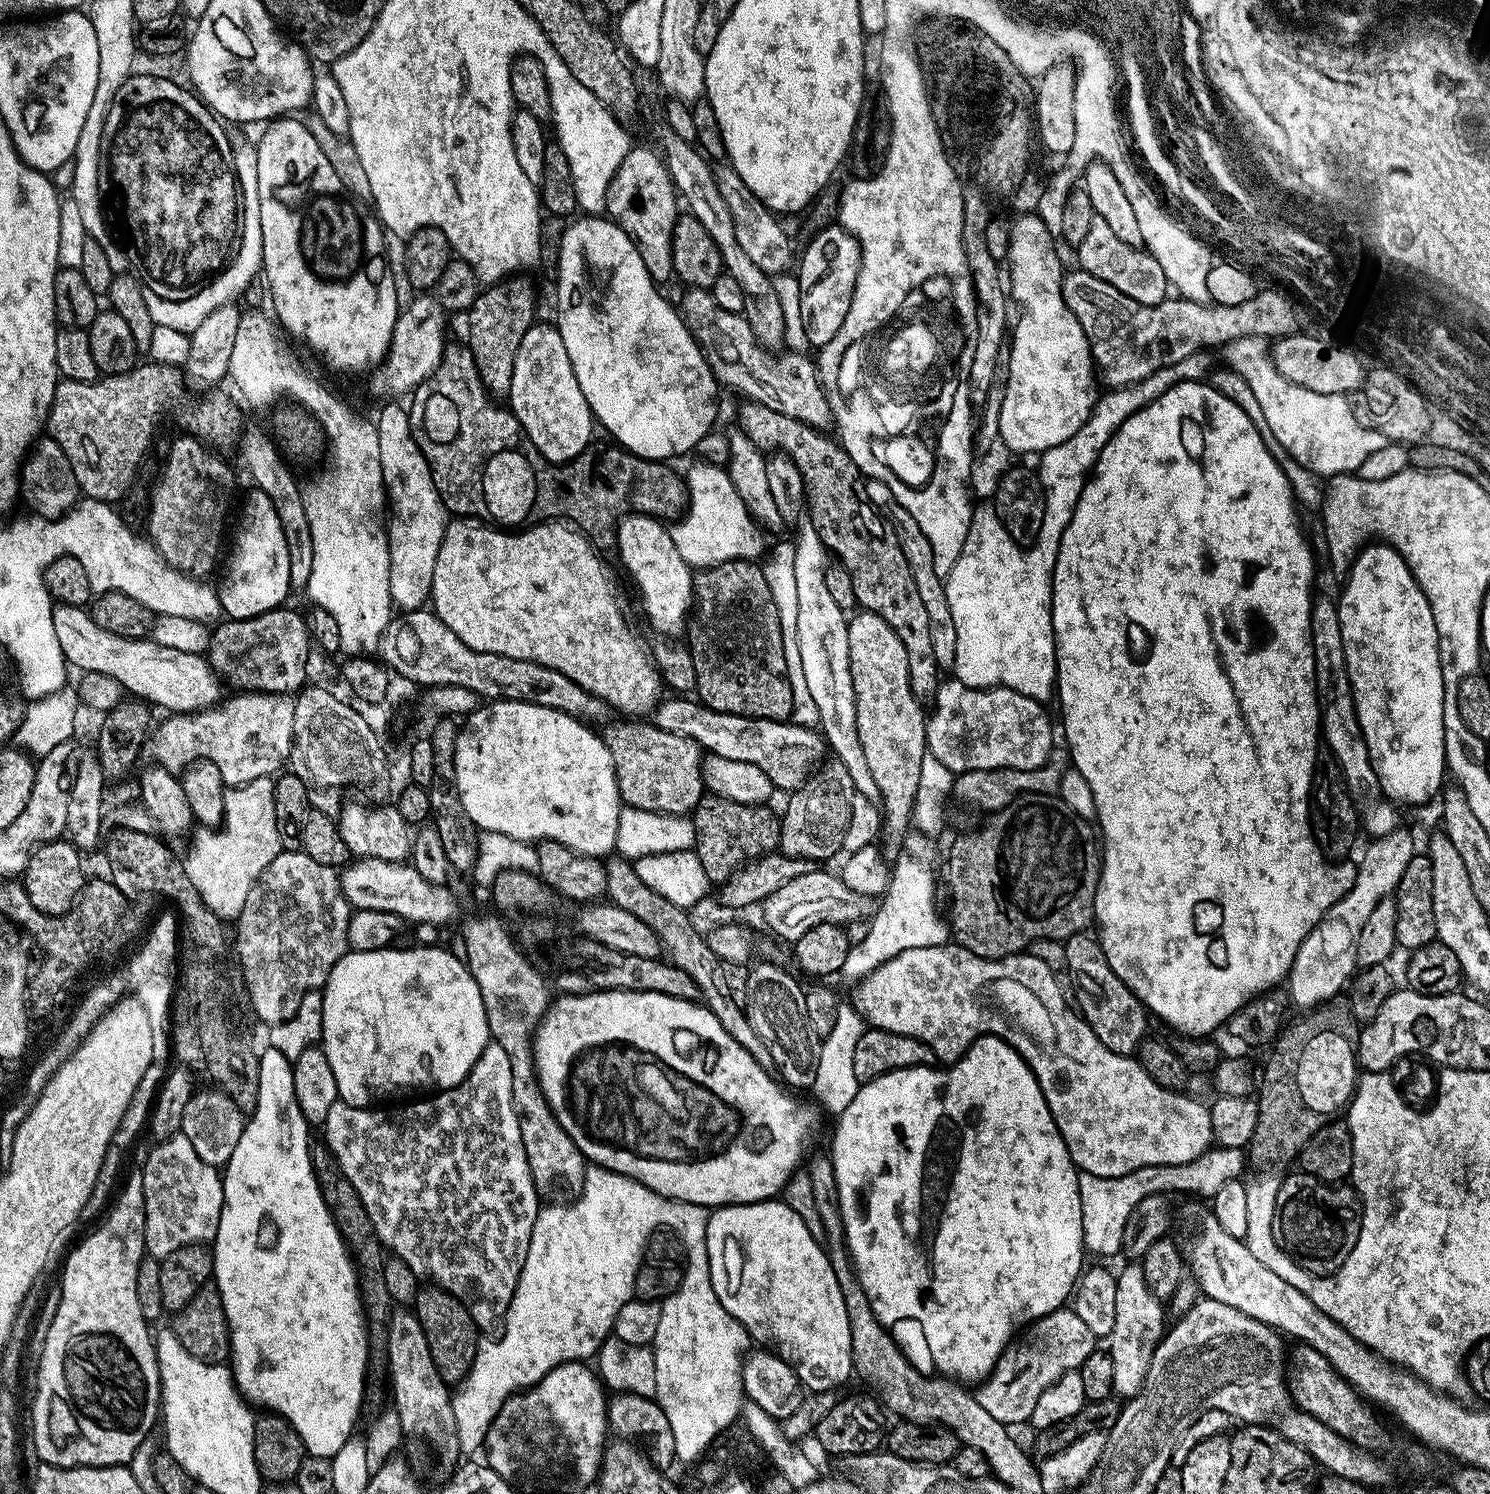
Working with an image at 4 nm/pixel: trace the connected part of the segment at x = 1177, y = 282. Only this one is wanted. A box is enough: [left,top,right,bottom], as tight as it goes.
[1125,175,1214,304]

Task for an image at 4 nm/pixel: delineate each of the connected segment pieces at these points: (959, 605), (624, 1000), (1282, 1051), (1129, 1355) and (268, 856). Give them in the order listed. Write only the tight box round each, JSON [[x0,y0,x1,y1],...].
[[944,355,1210,702],[532,991,817,1204],[1246,994,1359,1172],[1106,1262,1165,1398],[183,777,284,922]]

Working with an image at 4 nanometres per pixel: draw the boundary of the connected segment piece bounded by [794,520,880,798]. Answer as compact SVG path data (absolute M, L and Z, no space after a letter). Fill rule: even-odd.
M810 520L801 521L797 525L797 536L794 536L796 548L794 552L794 575L797 585L798 613L798 646L800 646L800 657L802 658L803 671L806 683L809 685L810 694L817 703L819 714L819 729L825 739L825 743L836 754L837 763L842 764L849 771L850 778L854 781L857 795L869 798L879 797L878 782L874 782L869 766L866 761L866 754L863 753L862 742L858 741L857 728L857 702L854 698L853 675L850 674L849 658L849 630L848 616L831 597L827 589L825 572L830 563L830 553L821 540L816 528Z

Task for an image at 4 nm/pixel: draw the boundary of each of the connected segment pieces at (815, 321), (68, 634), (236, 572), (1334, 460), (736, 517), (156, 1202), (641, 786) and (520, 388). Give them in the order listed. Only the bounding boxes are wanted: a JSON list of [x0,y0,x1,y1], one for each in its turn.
[[798,223,860,350],[52,602,222,714],[218,490,292,620],[1223,336,1390,478],[670,464,765,570],[144,1134,224,1261],[602,722,706,817],[506,323,594,464]]

